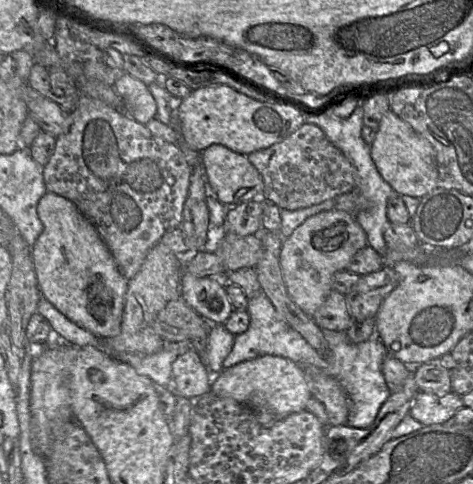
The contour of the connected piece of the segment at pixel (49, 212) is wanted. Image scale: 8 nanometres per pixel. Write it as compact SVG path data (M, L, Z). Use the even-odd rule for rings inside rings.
M46 192L38 202L37 214L43 231L32 247L32 259L41 296L68 319L101 338L116 336L121 330L127 281L94 224L69 199Z

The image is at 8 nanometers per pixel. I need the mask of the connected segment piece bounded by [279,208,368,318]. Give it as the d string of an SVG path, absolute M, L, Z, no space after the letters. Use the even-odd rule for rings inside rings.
M335 208L307 218L290 236L282 242L279 255L283 279L287 292L295 304L313 318L315 311L324 303L332 291L333 276L337 271L346 270L353 256L368 246L367 235L355 216Z

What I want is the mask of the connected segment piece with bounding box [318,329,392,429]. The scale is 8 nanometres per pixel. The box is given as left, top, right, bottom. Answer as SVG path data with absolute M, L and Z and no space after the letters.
M322 329L322 332L329 350L318 354L328 363L326 373L338 380L349 399L350 411L346 425L367 429L374 423L381 406L392 392L382 373L383 361L390 354L377 336L353 344L349 341L346 331Z

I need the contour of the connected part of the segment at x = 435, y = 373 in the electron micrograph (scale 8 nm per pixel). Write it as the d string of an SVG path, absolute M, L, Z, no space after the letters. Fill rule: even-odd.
M441 358L418 364L411 370L419 391L437 395L452 391L450 373Z

